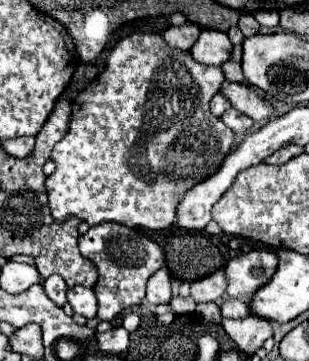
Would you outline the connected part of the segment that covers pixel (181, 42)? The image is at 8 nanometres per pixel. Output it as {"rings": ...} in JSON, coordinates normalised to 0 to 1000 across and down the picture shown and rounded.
{"rings":[[[592,64],[592,69],[573,69],[573,75],[540,75],[528,86],[528,108],[547,119],[547,130],[573,130],[573,136],[599,136],[612,141],[625,130],[625,119],[638,114],[650,80],[631,69],[631,64]]]}

